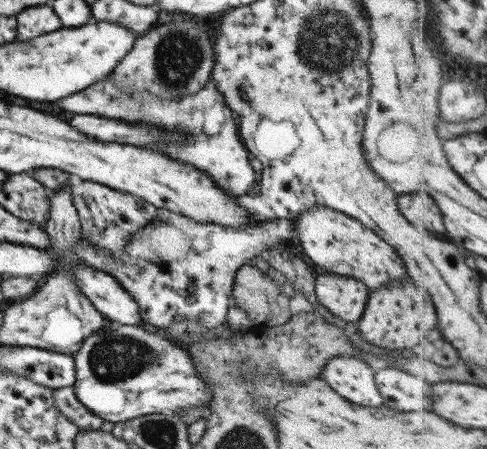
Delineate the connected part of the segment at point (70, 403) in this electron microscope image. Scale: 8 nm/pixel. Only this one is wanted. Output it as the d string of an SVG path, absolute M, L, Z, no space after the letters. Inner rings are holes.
M73 387L53 390L53 403L75 427L81 430L99 430L104 419L93 415L79 400L75 398Z

